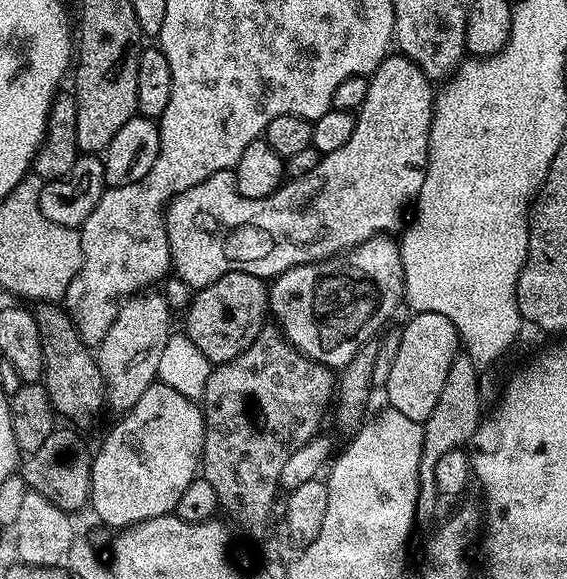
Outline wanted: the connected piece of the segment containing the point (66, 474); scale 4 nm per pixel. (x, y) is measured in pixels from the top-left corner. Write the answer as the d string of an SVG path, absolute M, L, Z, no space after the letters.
M55 426L44 440L44 445L21 460L19 476L31 491L48 497L53 504L67 513L86 507L91 491L91 452L86 452L86 443L70 427Z

